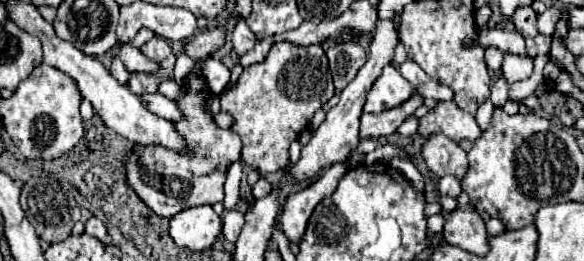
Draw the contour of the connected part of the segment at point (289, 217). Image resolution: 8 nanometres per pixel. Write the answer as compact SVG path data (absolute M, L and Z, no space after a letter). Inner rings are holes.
M342 163L330 165L314 185L306 187L304 191L298 191L286 199L282 213L280 213L280 225L282 225L282 233L288 237L290 243L302 241L314 207L334 191L334 187L338 185L338 179L346 171L348 169Z

